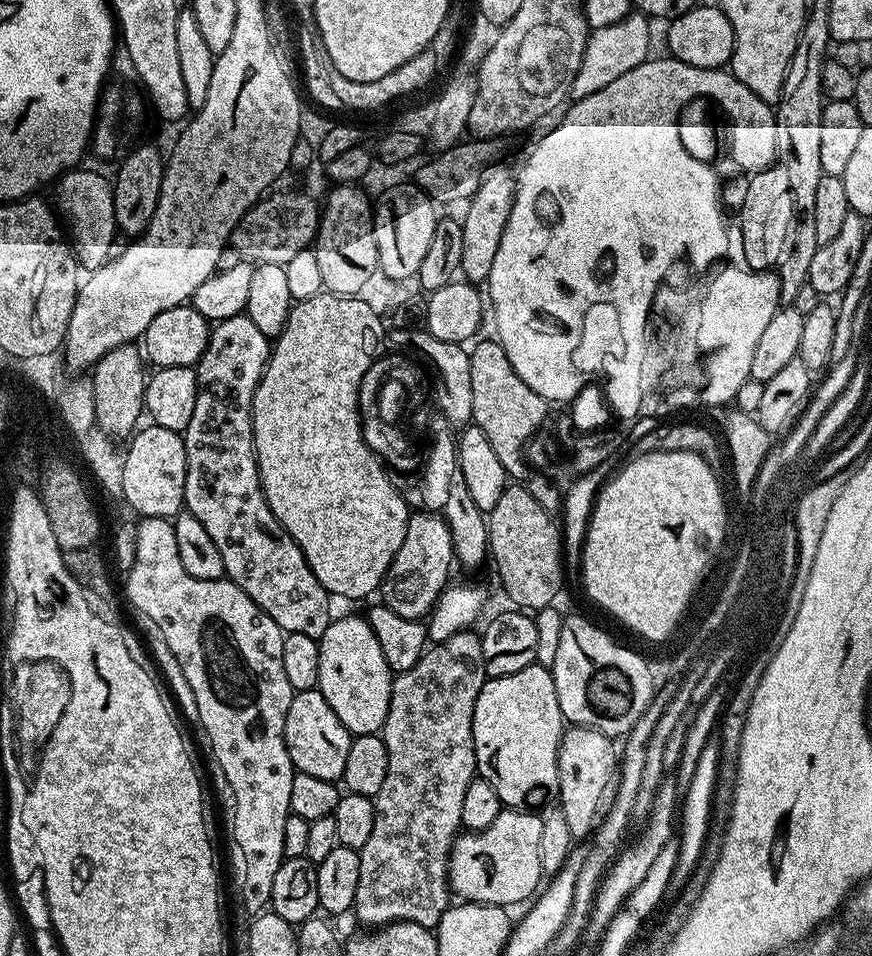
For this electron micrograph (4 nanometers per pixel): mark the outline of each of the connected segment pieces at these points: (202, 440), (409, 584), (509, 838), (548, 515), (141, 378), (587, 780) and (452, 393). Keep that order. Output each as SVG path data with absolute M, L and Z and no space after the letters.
M247 314L221 320L211 329L208 337L208 349L204 351L202 358L194 365L196 377L198 378L198 398L194 398L194 415L190 418L190 426L186 426L186 430L182 434L184 445L186 446L184 508L190 514L194 514L194 518L198 518L198 522L202 522L202 526L206 526L210 538L214 538L214 546L218 546L218 551L222 553L224 575L227 579L233 580L265 614L270 618L274 618L274 622L285 633L301 632L307 636L318 638L328 629L329 624L331 624L334 619L333 613L328 613L330 594L324 589L322 582L318 582L318 578L314 578L314 574L310 570L310 566L306 562L302 550L294 542L294 538L290 538L290 534L278 522L278 518L274 518L274 514L270 510L270 506L264 497L264 488L260 485L260 471L256 465L256 447L254 446L254 438L252 437L252 403L254 402L256 387L264 374L264 367L268 365L269 355L269 337L264 336L262 330L258 330L258 326L254 326L254 322L250 322L250 318Z
M427 510L413 511L408 518L406 538L402 538L402 546L398 546L398 554L394 554L392 565L384 575L384 583L380 585L378 592L382 602L394 614L401 618L423 621L435 608L444 589L450 583L448 575L454 565L454 542L452 531L443 516Z
M502 810L498 818L490 822L490 826L457 835L452 843L452 854L448 857L448 882L451 891L460 895L457 897L474 904L509 906L508 904L520 904L524 899L527 901L541 887L540 839L544 836L544 824L536 816L539 815L532 810Z
M505 487L498 506L487 513L488 551L491 563L496 563L504 592L520 610L539 610L549 607L564 584L566 565L562 559L562 532L556 529L553 513L542 510L534 502L527 487Z
M131 343L108 351L93 365L91 376L94 398L90 401L90 408L96 411L94 423L111 438L131 437L141 423L140 416L142 420L145 415L144 392L148 372L144 370L144 364L146 365L146 362L141 349L135 343Z
M572 726L560 737L558 762L558 805L564 815L564 824L572 836L591 837L595 832L598 817L605 811L614 792L614 781L618 776L618 748L613 737L592 728Z
M396 326L393 329L393 332L392 329L390 332L390 344L396 347L393 349L411 354L425 369L433 368L436 371L436 404L440 407L441 414L453 424L451 427L456 430L469 427L474 414L474 394L470 391L469 349L463 344L442 342L442 338L434 338L426 330L408 332L412 330L404 326Z

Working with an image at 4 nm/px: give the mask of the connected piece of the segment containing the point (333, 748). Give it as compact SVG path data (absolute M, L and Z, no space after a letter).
M311 688L293 695L284 723L284 746L287 763L293 764L296 772L311 774L313 778L339 781L346 770L346 754L350 754L353 739L353 733L349 732L319 690Z

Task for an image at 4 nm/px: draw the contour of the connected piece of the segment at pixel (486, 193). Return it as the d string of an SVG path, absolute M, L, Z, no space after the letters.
M493 167L481 179L478 190L471 200L467 201L468 213L462 216L464 226L462 230L462 276L467 283L477 286L487 281L490 266L494 266L494 258L498 254L498 246L502 242L502 234L506 230L506 222L510 218L510 210L516 197L516 176L508 173L504 168L495 168Z

